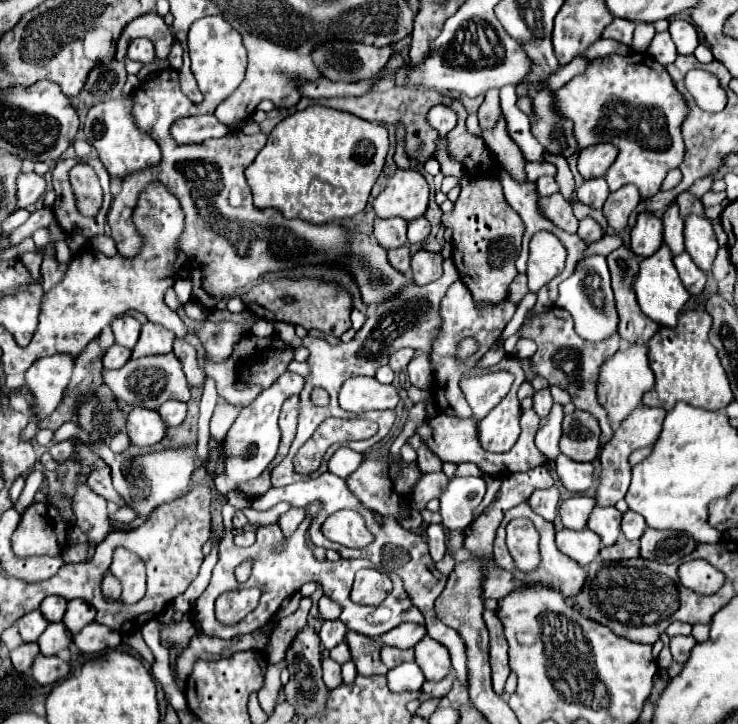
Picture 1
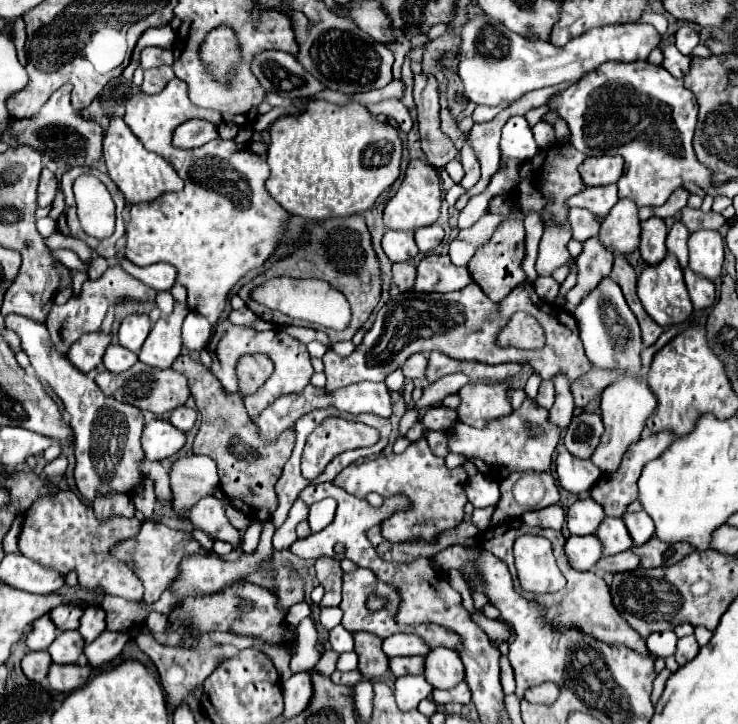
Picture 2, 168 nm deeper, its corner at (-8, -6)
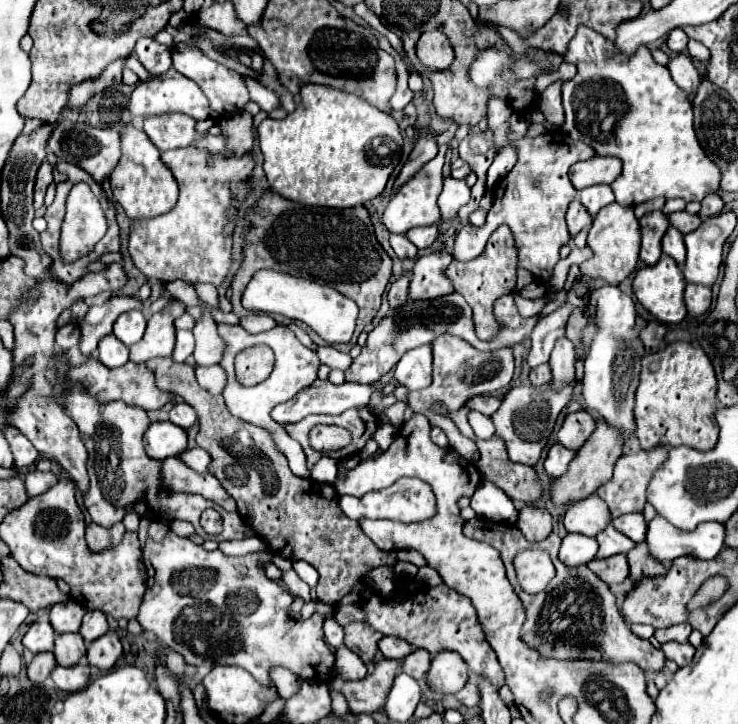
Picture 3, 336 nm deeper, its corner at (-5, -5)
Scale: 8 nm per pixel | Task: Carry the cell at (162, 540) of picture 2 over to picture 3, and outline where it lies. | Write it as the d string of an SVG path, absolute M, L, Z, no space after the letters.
M172 530L162 538L162 542L148 536L146 544L142 546L142 560L148 568L148 590L144 594L138 622L144 630L154 632L166 646L182 654L192 666L202 666L206 662L210 666L238 664L248 670L260 684L272 686L268 670L278 664L292 670L298 678L328 682L334 676L334 654L324 642L324 620L322 616L314 614L308 620L300 620L290 614L290 604L294 600L292 594L280 584L268 580L262 568L258 568L258 564L266 558L270 556L262 556L262 552L248 554L244 558L224 556L220 550L208 552L194 544L190 538L182 538Z

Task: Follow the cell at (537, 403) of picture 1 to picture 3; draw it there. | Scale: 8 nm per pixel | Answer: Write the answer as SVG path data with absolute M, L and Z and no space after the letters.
M542 364L542 366L538 366L538 368L532 368L532 372L530 372L530 382L532 382L534 388L540 388L540 386L548 384L550 380L552 380L552 376L550 376L548 364Z

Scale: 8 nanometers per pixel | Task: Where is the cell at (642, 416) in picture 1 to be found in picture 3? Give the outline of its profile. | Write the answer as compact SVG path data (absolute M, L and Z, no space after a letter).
M654 446L650 450L632 448L618 458L618 462L614 466L614 476L596 490L596 496L600 496L608 504L612 518L618 518L620 514L628 514L628 512L642 512L642 508L646 504L646 486L650 482L650 476L660 468L660 464L662 464L662 460L666 460L666 456L668 456L666 446Z

